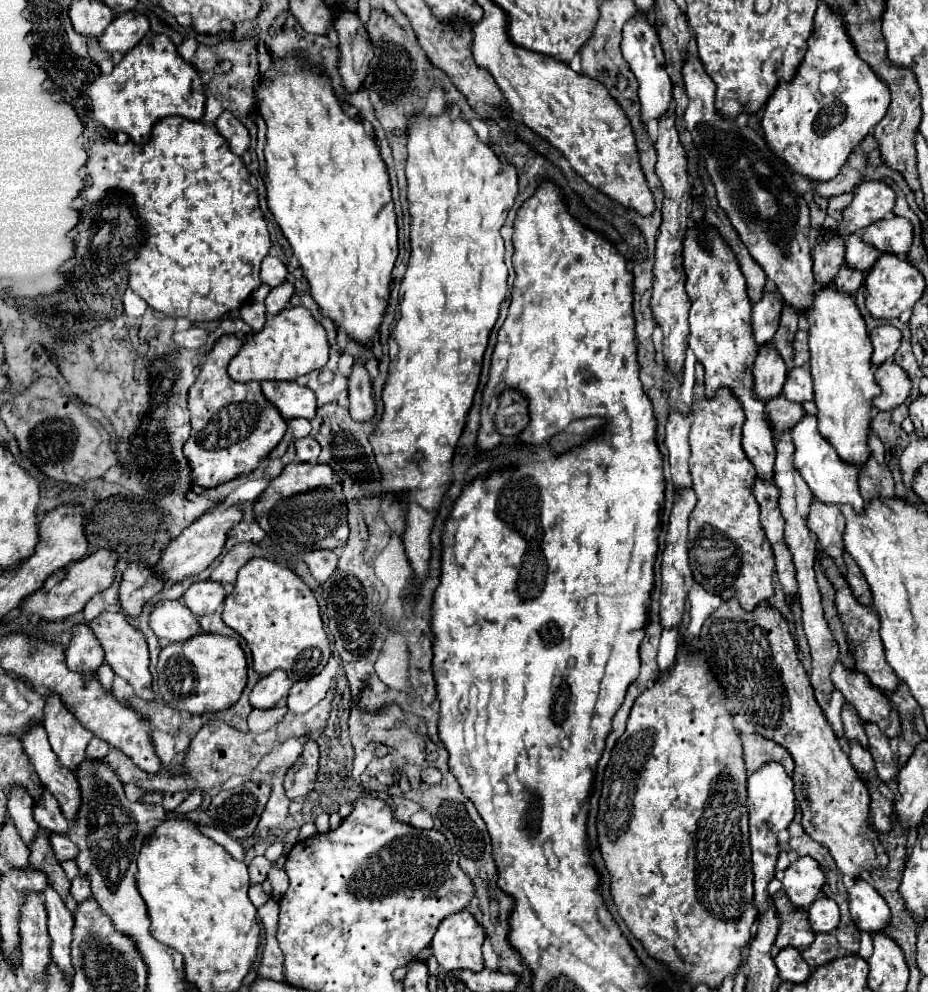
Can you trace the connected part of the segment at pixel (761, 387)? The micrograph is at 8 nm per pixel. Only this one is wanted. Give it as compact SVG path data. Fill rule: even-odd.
M774 343L770 347L758 347L754 361L754 393L762 401L770 401L780 395L786 379L786 365L776 351Z

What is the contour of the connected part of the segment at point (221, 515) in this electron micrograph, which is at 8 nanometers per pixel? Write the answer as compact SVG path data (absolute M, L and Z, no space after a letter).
M230 505L226 509L210 509L202 517L198 517L190 527L186 527L162 553L160 561L154 565L154 571L162 579L172 579L172 581L182 581L188 575L202 573L224 549L226 543L226 533L242 521L242 507L240 505Z

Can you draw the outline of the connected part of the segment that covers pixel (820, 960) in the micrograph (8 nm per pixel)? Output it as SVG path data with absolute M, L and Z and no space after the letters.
M816 933L814 943L802 953L802 957L810 963L812 969L816 969L816 967L826 965L832 959L836 959L838 951L840 951L838 939L832 933Z

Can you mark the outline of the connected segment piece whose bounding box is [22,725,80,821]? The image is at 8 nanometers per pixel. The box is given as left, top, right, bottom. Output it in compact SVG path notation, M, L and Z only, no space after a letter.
M30 727L22 737L22 745L44 787L58 799L64 817L68 821L76 819L76 807L80 807L80 787L76 787L76 775L58 767L58 759L46 739L44 727Z

